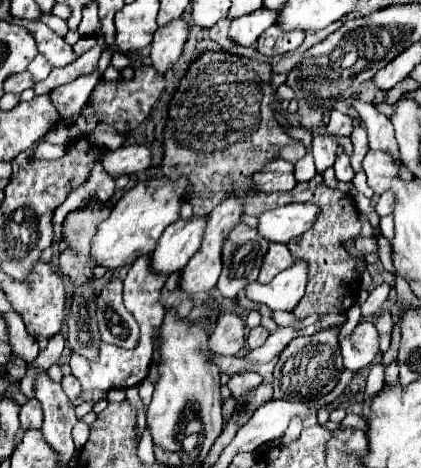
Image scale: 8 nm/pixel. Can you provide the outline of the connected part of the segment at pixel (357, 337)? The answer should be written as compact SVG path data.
M371 320L359 322L349 338L343 340L343 366L357 372L373 362L379 354L379 332Z

